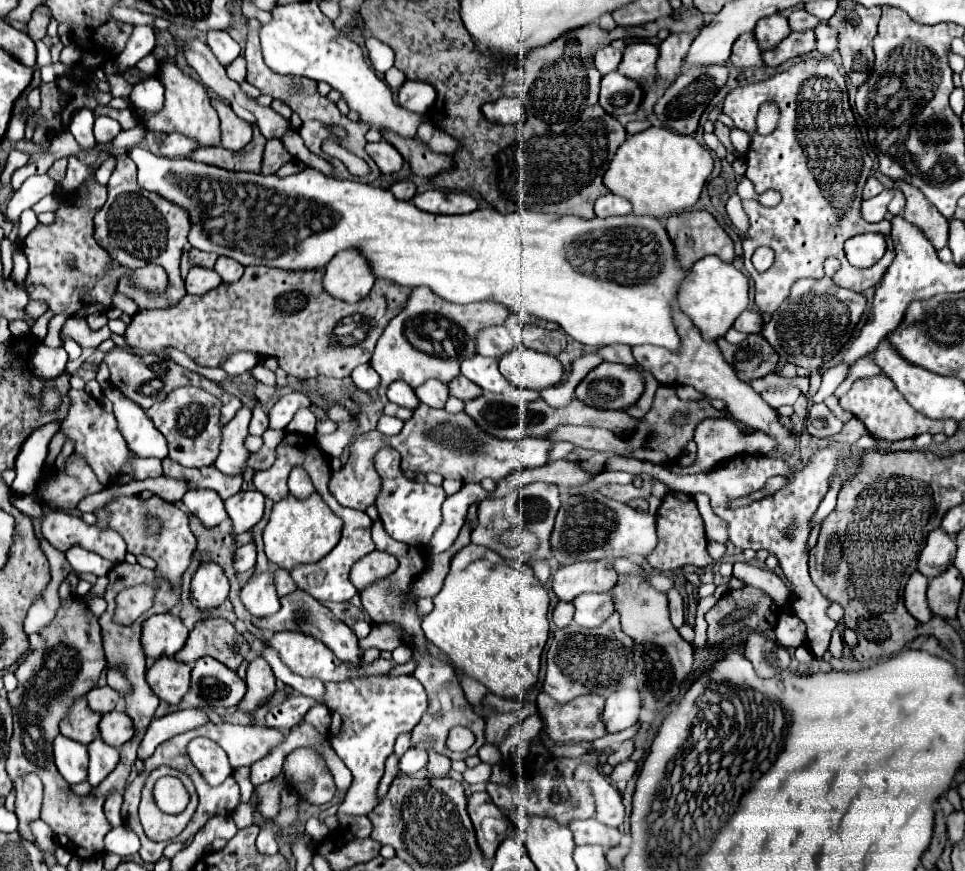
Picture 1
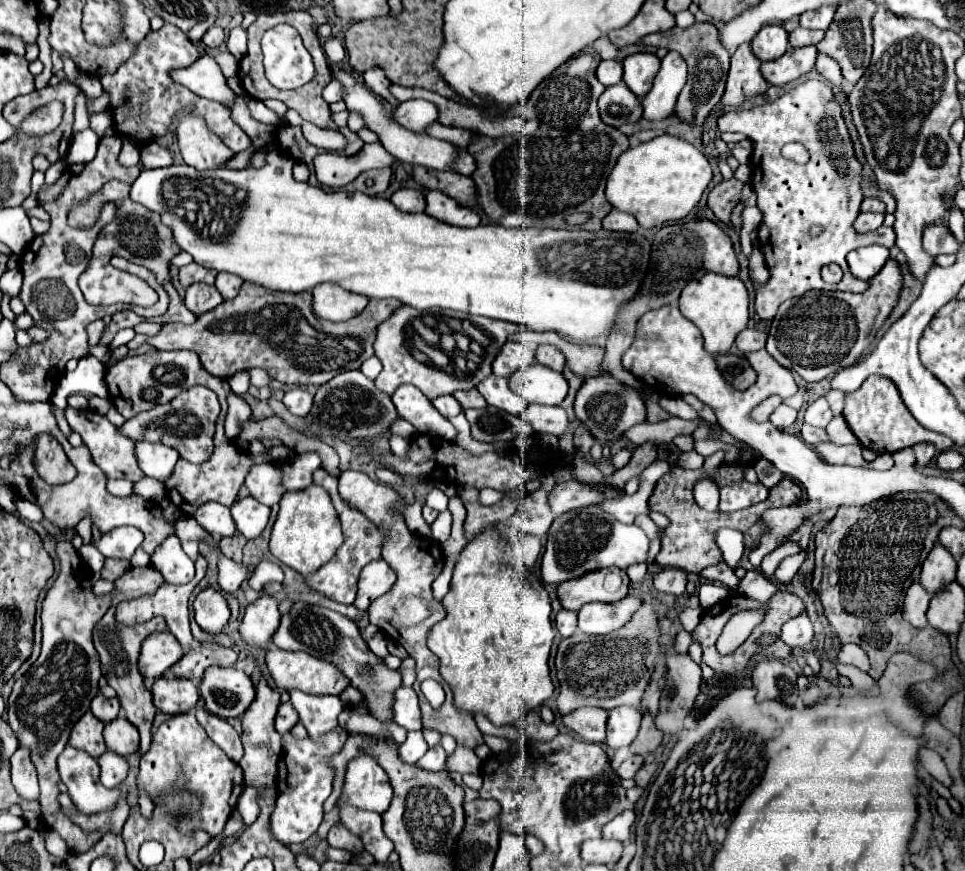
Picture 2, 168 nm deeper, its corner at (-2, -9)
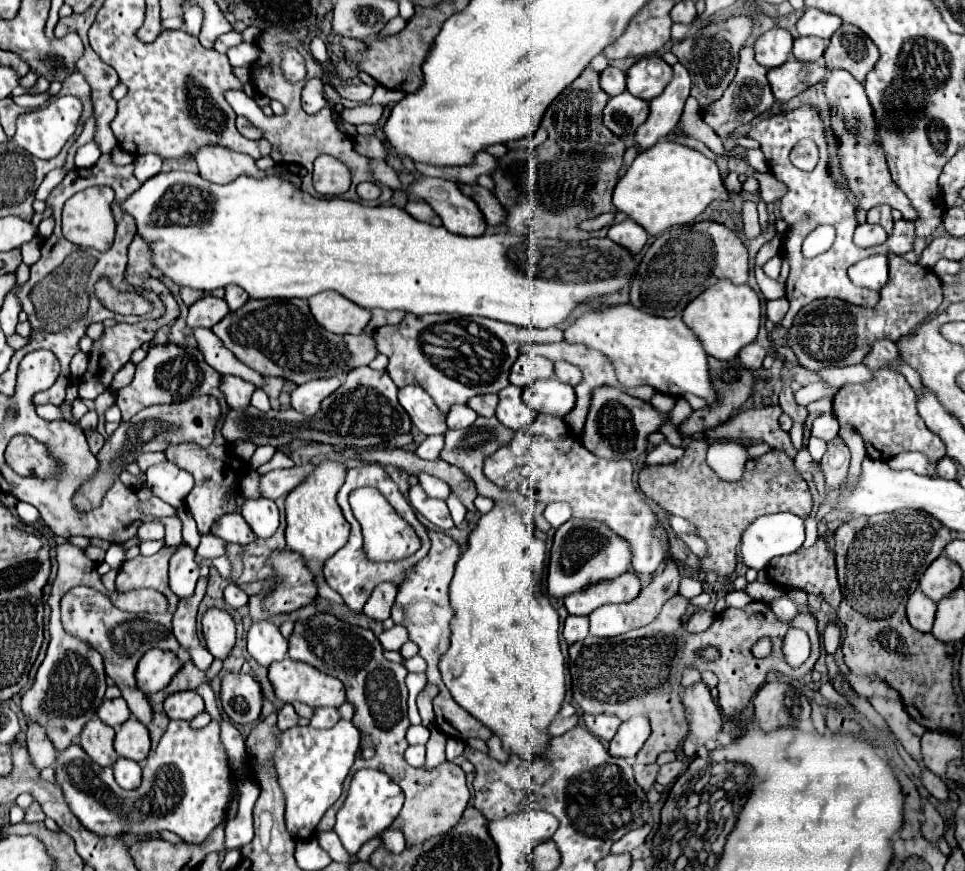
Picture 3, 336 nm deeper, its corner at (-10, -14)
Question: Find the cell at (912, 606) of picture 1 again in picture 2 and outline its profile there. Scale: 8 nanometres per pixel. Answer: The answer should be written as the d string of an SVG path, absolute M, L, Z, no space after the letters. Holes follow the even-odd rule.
M913 583L909 589L907 589L907 595L905 595L905 605L903 605L903 619L907 623L911 623L913 627L927 627L927 607L929 607L929 601L931 601L931 595L919 585L919 583Z

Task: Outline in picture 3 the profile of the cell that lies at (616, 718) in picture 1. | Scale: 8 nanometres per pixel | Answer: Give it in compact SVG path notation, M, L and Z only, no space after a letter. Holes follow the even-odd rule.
M633 716L619 726L617 734L609 744L609 752L617 758L631 758L641 750L649 734L651 734L651 726L647 716Z

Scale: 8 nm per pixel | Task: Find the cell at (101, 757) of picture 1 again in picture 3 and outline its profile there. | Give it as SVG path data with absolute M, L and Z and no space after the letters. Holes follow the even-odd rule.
M119 758L113 764L113 772L115 772L115 780L123 790L133 790L141 784L141 766L133 760L127 758Z

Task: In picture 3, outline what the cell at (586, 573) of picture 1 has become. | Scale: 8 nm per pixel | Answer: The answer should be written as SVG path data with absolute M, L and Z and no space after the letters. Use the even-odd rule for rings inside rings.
M625 572L613 580L603 580L601 584L591 584L581 592L565 596L565 608L569 614L589 616L593 610L605 604L621 604L637 598L641 586L639 578L633 572Z

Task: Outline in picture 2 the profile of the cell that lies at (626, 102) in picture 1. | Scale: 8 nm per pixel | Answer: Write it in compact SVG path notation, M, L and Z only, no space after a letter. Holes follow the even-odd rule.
M617 83L607 87L599 97L599 113L601 121L611 127L621 127L625 123L637 123L641 119L643 107L641 99L625 87L625 83Z

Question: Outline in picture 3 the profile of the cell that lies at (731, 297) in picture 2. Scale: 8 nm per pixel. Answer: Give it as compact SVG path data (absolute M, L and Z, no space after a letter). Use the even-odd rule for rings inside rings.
M717 280L711 288L701 292L689 306L683 310L683 322L695 332L703 342L705 352L717 360L731 360L739 350L751 344L757 338L761 324L761 306L759 296L747 284L735 286L729 280Z

